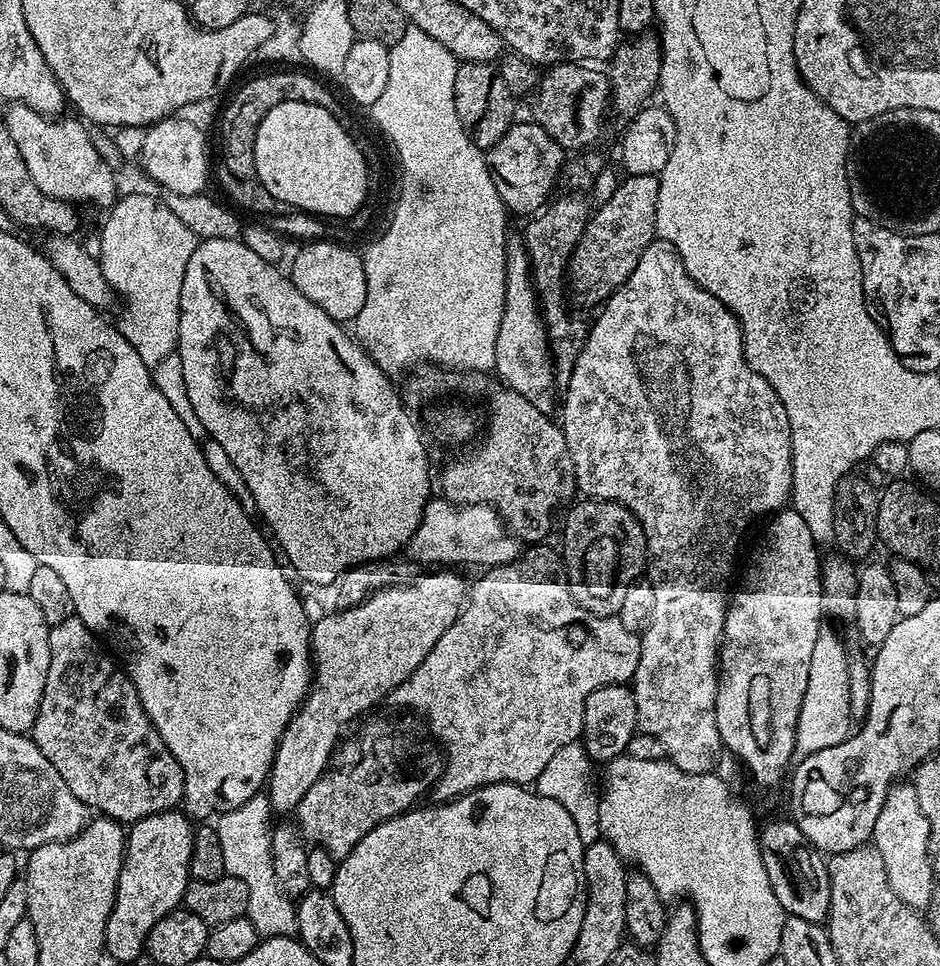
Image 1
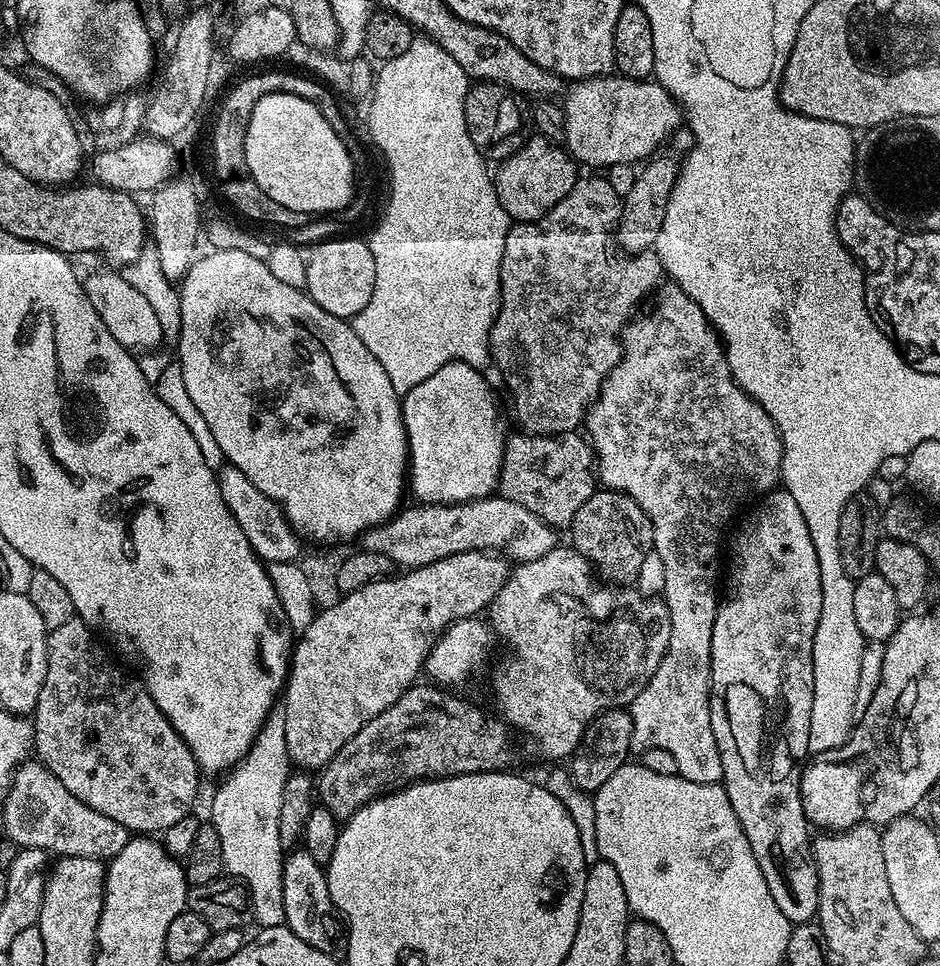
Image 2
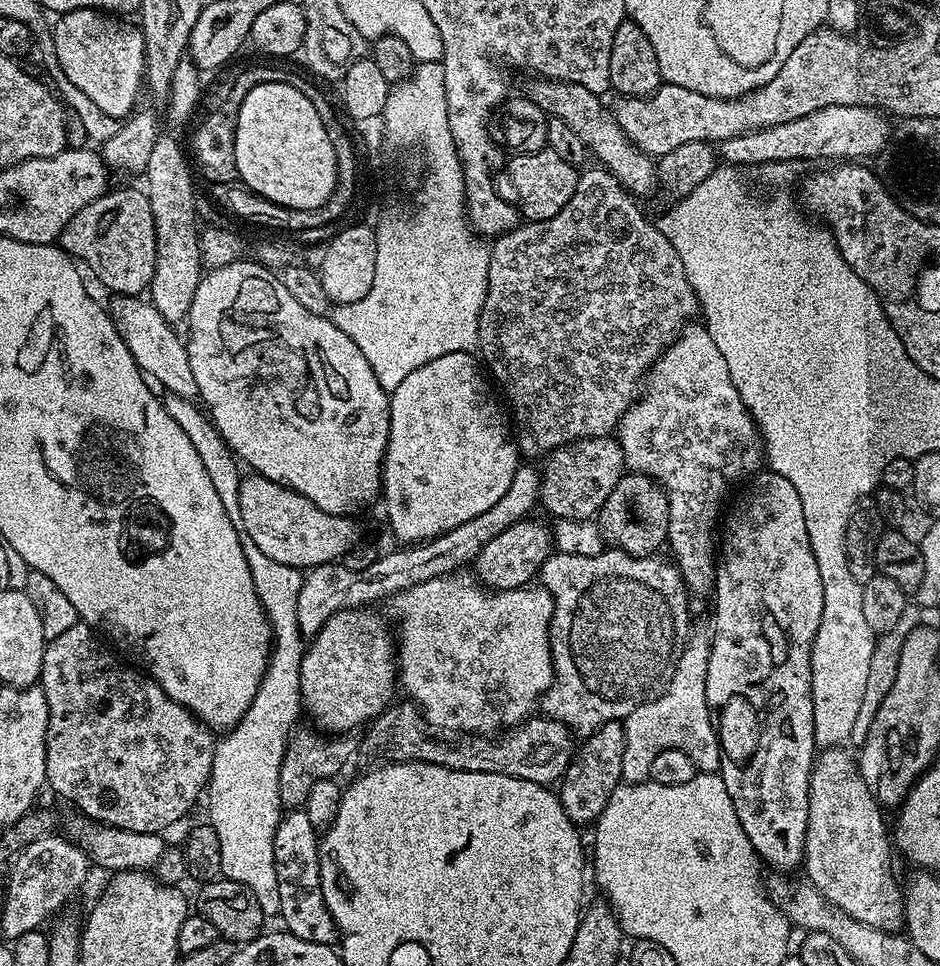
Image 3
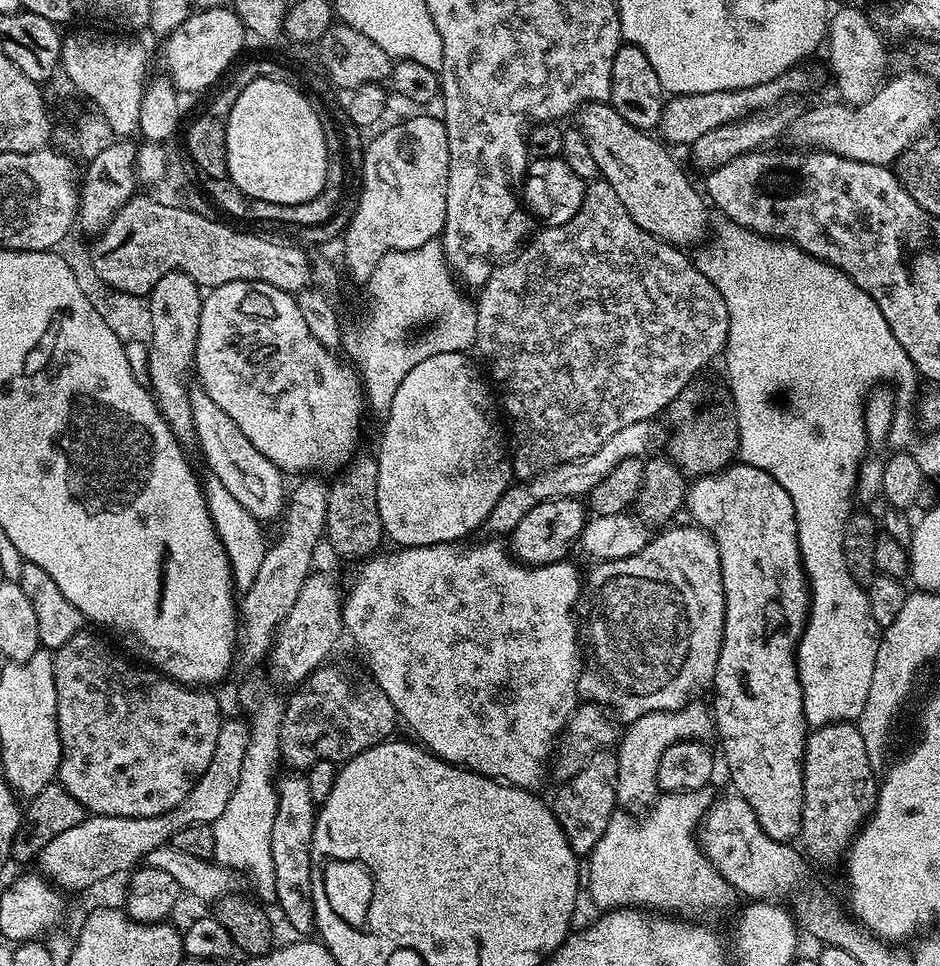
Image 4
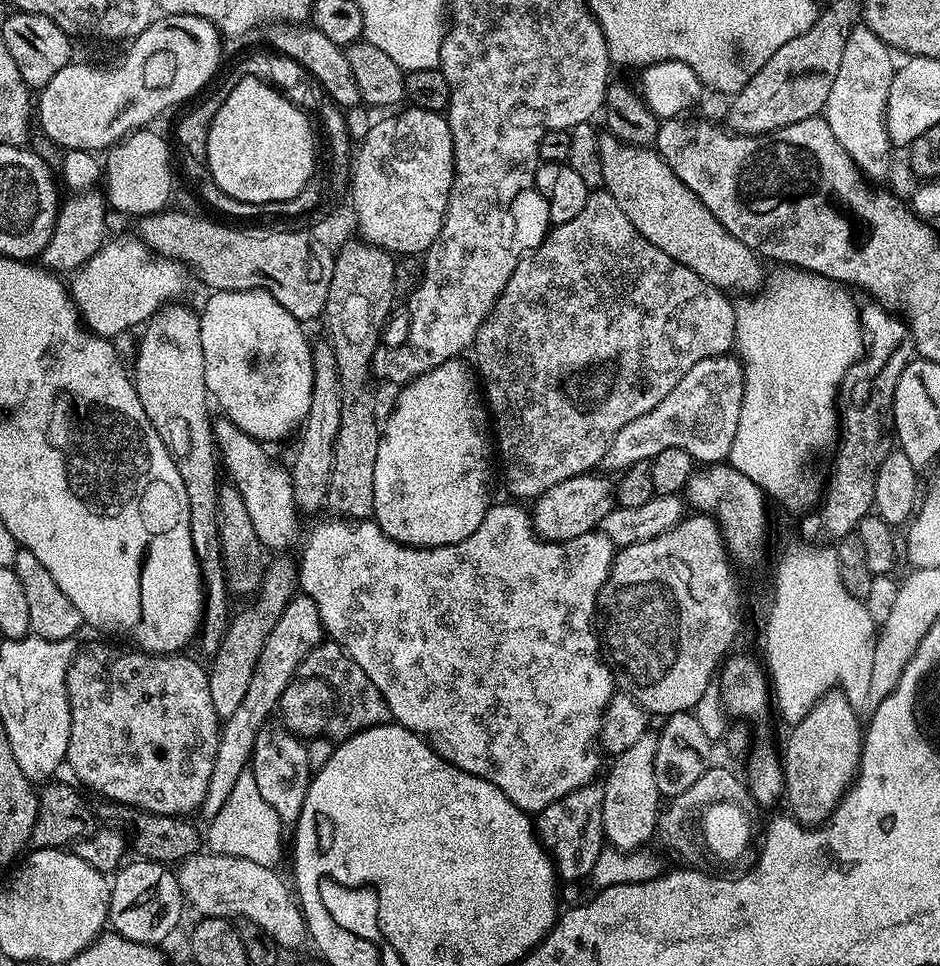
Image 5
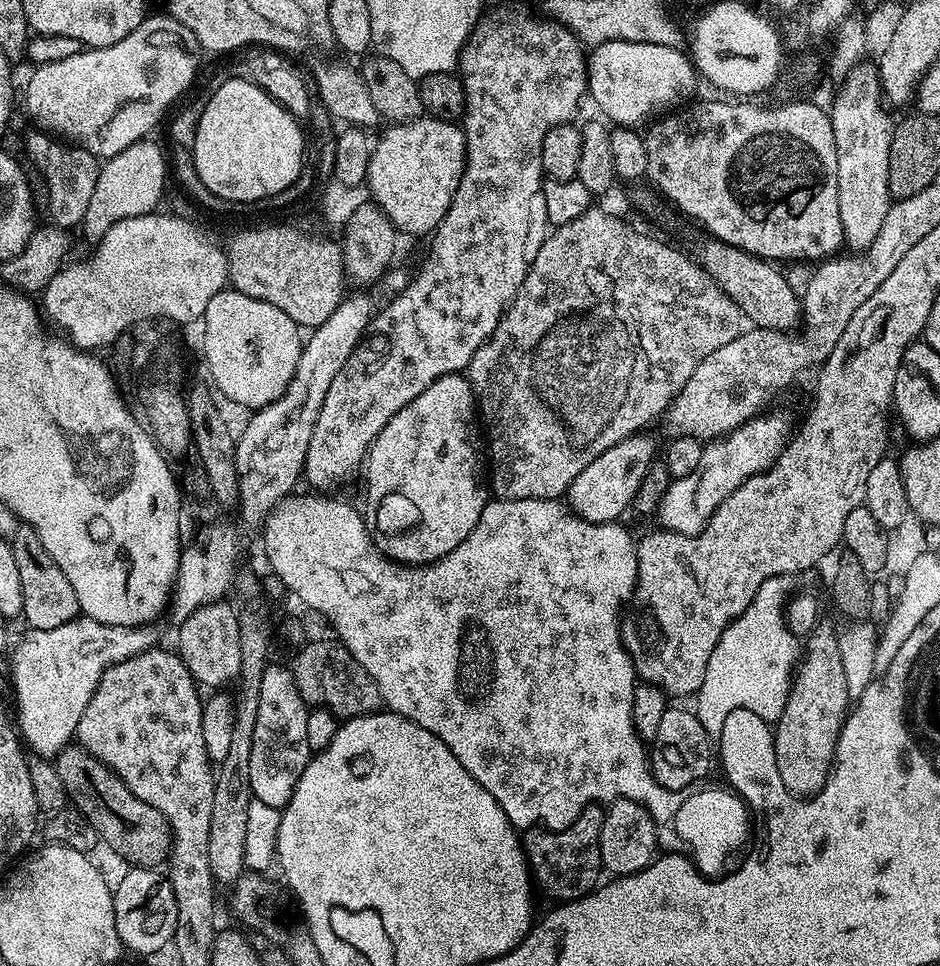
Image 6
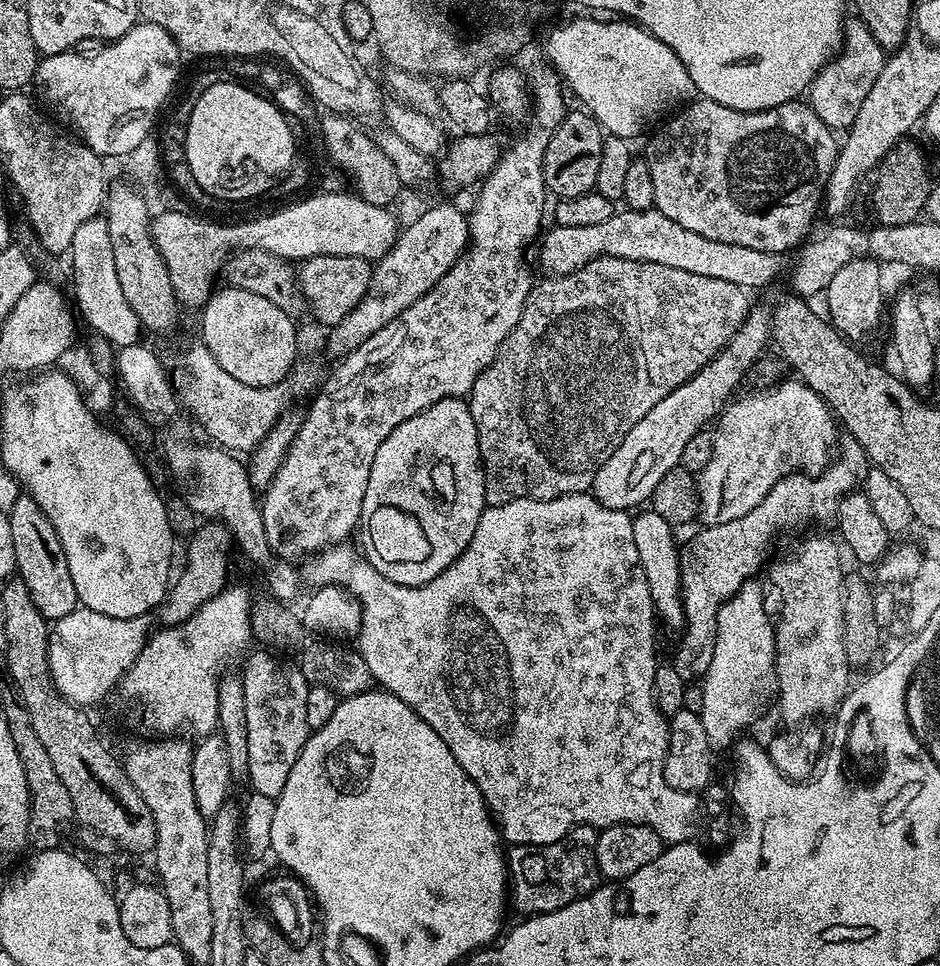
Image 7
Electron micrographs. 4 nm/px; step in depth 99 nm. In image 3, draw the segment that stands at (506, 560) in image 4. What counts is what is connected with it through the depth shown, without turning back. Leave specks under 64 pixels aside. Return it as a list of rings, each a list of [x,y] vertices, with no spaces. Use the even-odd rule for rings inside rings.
[[[453,574],[430,578],[430,582],[402,590],[398,594],[394,594],[387,601],[387,604],[389,612],[387,612],[387,615],[393,621],[395,621],[394,619],[397,620],[397,624],[394,624],[394,643],[396,645],[396,667],[398,669],[399,687],[402,689],[402,692],[408,695],[405,697],[420,709],[429,725],[441,733],[492,736],[493,734],[499,734],[507,729],[517,727],[535,713],[532,711],[538,708],[538,701],[543,697],[548,687],[552,685],[552,647],[548,637],[548,627],[552,625],[554,602],[552,601],[552,595],[543,586],[525,586],[498,592],[491,588],[485,588],[475,578],[467,580],[464,574]]]

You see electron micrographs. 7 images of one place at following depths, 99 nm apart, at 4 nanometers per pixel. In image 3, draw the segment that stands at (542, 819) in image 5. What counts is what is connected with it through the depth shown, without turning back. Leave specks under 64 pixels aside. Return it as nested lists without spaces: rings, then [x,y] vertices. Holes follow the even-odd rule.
[[[619,720],[606,722],[579,741],[570,766],[558,782],[558,795],[566,814],[577,826],[595,825],[597,818],[606,810],[610,794],[622,782],[622,754],[626,750],[626,734]]]

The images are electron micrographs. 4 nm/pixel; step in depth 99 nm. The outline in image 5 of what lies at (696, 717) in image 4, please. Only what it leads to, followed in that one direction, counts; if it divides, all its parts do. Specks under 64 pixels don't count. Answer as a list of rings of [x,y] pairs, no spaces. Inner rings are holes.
[[[646,734],[630,746],[630,750],[611,761],[608,780],[603,781],[602,826],[605,841],[619,852],[639,852],[648,839],[657,835],[657,824],[662,809],[658,782],[654,782],[654,754],[656,739]]]

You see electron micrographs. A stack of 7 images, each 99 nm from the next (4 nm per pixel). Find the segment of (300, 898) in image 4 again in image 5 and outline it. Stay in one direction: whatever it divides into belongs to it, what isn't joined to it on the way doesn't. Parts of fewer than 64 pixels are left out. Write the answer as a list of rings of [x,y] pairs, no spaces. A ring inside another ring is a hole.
[[[269,723],[258,734],[258,742],[254,742],[250,770],[254,774],[254,782],[258,782],[258,791],[262,793],[262,798],[266,798],[267,804],[274,806],[274,814],[278,814],[285,826],[292,826],[302,814],[308,783],[312,781],[314,772],[307,761],[307,743],[279,723],[276,724]]]

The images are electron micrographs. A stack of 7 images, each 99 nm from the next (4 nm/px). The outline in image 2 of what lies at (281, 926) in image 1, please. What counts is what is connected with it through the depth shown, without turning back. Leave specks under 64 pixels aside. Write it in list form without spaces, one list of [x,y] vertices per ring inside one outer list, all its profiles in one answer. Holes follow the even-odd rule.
[[[273,710],[264,719],[264,725],[252,743],[252,749],[244,759],[223,777],[220,789],[212,796],[212,816],[210,822],[222,838],[222,858],[224,871],[239,878],[248,885],[252,899],[252,919],[260,928],[273,928],[284,924],[286,906],[282,906],[282,870],[284,869],[285,845],[280,843],[278,834],[278,810],[282,810],[282,786],[290,775],[290,761],[286,750],[286,718],[283,711]]]

